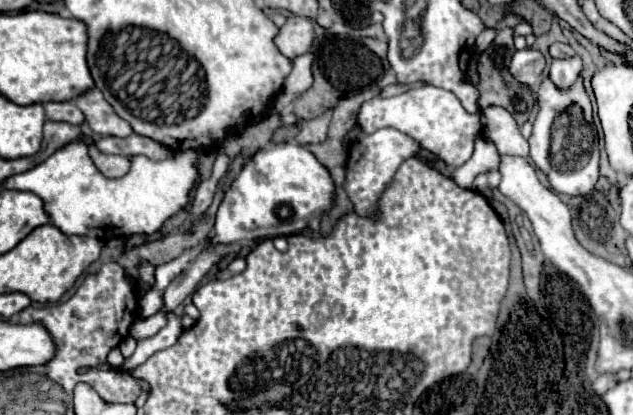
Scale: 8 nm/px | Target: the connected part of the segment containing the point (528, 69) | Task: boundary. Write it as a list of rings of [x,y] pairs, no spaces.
[[[527,47],[527,49],[521,49],[521,51],[515,51],[513,55],[513,61],[509,65],[509,71],[511,75],[523,83],[523,85],[537,85],[543,71],[547,67],[547,61],[543,57],[541,51],[533,49],[533,47]]]

